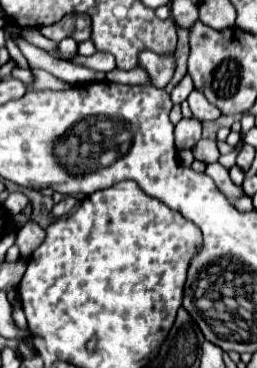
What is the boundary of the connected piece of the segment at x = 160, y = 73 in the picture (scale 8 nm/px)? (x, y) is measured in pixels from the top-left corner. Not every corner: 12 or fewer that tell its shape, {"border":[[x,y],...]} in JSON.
{"border":[[141,52],[139,68],[155,88],[165,88],[175,72],[173,56]]}

